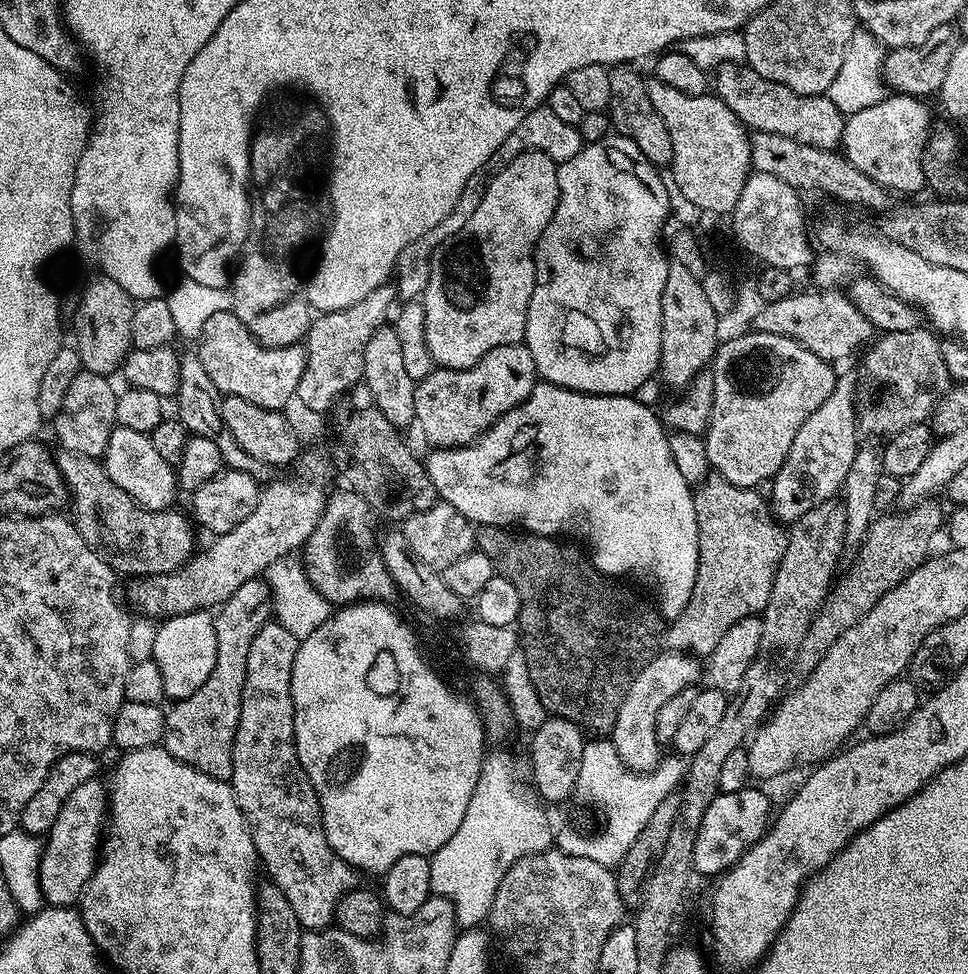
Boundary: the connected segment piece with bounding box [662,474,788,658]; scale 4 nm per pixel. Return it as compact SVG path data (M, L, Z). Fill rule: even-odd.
M715 474L709 475L694 492L694 518L698 518L698 574L694 582L694 594L686 610L677 620L667 625L662 637L663 643L672 650L687 650L697 657L706 658L718 646L718 638L734 626L744 616L763 613L770 602L770 590L774 586L774 574L782 554L786 554L788 534L783 523L777 522L767 499L759 496L756 488L739 488L726 478Z

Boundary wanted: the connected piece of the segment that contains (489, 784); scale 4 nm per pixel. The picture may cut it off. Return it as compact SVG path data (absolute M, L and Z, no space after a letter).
M489 751L478 774L478 786L474 786L474 794L470 794L470 806L466 806L466 815L462 817L458 830L454 830L446 846L430 857L432 895L446 898L454 906L456 923L461 929L474 928L487 921L494 894L502 878L506 878L506 870L510 870L514 862L553 847L554 829L543 812L545 809L525 788L512 773L511 754Z

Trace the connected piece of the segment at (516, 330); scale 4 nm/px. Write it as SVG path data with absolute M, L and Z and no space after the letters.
M524 152L488 182L482 202L447 244L432 254L430 282L422 297L426 314L426 346L442 368L469 368L498 346L523 341L530 294L536 281L536 243L558 206L557 164L541 152Z

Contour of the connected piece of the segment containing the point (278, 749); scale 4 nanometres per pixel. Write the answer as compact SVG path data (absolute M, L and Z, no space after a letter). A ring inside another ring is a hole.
M269 622L262 626L262 630L258 630L258 634L254 634L254 642L250 642L250 654L246 654L246 682L242 686L242 702L240 703L240 721L238 722L238 730L234 734L234 746L232 747L232 793L238 802L238 810L242 810L242 814L246 818L246 826L250 830L250 838L254 838L254 846L256 847L256 855L259 863L268 871L267 879L271 883L278 886L278 890L282 890L282 894L286 894L286 902L290 902L294 914L298 914L298 922L301 929L319 930L329 927L333 923L336 914L336 904L347 892L357 887L358 877L357 869L351 868L342 858L338 858L338 854L334 854L334 850L330 846L330 842L326 842L326 834L322 826L322 818L320 817L320 799L314 790L314 786L310 782L310 774L306 774L306 770L302 770L302 762L298 762L298 754L296 753L296 739L294 738L294 706L292 705L292 691L290 690L290 682L292 681L292 667L294 666L294 658L297 650L300 649L300 641L294 634L290 634L290 630L286 630L286 626L282 626L278 622Z

